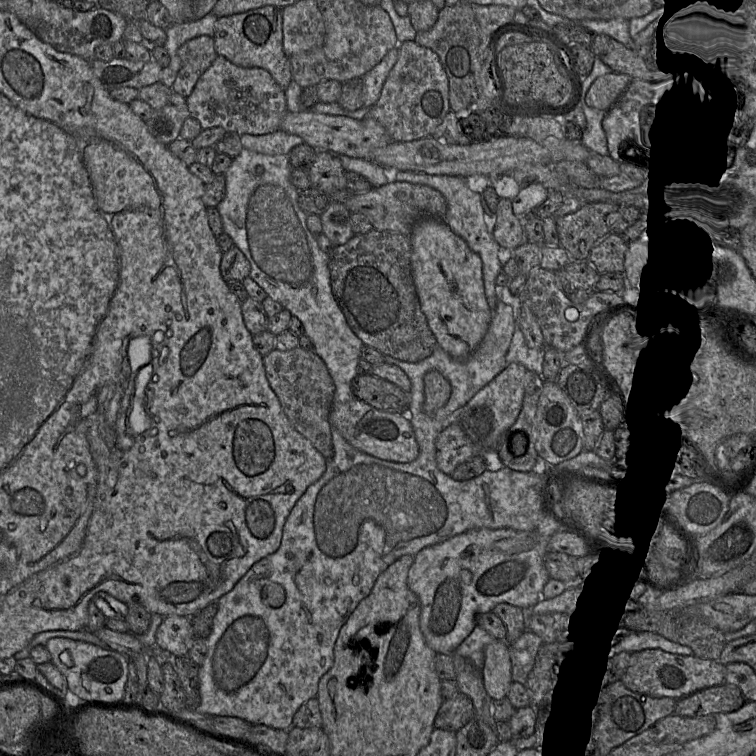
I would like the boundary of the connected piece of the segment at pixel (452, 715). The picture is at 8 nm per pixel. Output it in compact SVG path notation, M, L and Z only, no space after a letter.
M462 692L444 699L434 720L434 727L457 732L475 717L472 700Z

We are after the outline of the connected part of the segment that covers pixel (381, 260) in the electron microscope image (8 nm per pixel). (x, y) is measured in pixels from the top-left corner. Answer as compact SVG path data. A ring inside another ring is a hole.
M372 229L365 234L354 235L345 244L335 246L333 251L329 254L329 270L333 295L345 316L348 325L356 334L356 336L363 342L363 344L365 346L375 348L383 355L389 355L393 358L408 363L417 363L426 359L433 353L437 346L437 340L427 323L425 314L421 309L420 301L412 275L411 254L412 244L409 235Z

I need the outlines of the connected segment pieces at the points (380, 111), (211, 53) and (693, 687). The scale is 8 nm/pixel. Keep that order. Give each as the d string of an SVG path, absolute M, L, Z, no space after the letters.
M413 41L398 44L399 56L368 115L378 121L392 141L405 142L432 136L451 111L449 83L438 55Z
M202 35L186 41L178 48L178 56L182 66L171 90L187 98L201 75L218 56L213 37Z
M649 649L638 653L641 662L631 688L652 697L681 699L703 689L726 683L726 665L711 659L673 654L661 649Z

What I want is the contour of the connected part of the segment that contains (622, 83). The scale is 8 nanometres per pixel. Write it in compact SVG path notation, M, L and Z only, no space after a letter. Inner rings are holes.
M612 72L598 77L590 86L587 105L608 111L622 96L632 81L627 74Z

